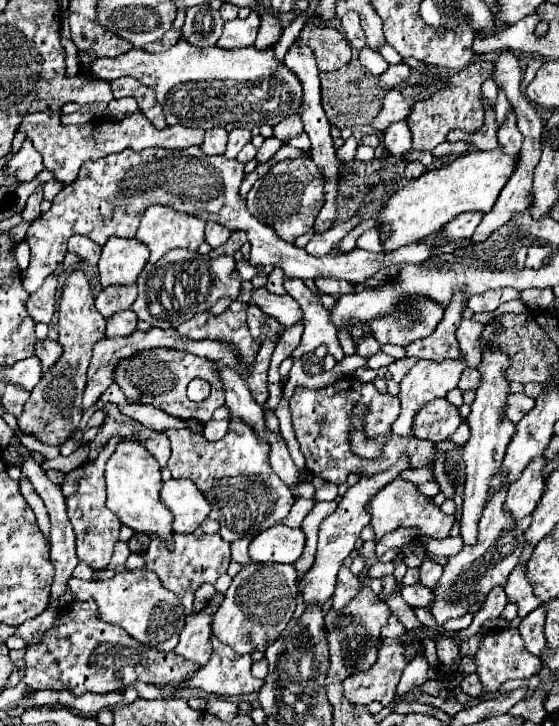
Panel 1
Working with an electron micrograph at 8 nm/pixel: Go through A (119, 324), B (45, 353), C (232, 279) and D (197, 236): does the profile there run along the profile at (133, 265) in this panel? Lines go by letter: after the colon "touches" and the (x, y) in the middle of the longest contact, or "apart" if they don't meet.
A: apart
B: apart
C: touches (141, 271)
D: touches (145, 246)

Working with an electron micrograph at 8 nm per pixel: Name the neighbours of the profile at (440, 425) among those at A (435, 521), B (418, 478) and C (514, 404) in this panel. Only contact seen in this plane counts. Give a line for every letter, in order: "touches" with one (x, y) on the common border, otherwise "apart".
A: apart
B: apart
C: apart

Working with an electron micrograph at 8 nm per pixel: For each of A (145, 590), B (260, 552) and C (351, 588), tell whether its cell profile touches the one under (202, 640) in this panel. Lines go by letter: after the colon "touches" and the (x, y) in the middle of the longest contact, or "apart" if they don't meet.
A: touches (180, 632)
B: apart
C: apart

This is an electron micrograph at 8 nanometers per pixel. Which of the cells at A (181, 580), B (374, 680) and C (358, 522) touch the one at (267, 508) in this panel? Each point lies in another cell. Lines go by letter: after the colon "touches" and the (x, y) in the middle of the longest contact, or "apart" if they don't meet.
A: touches (223, 538)
B: apart
C: apart

